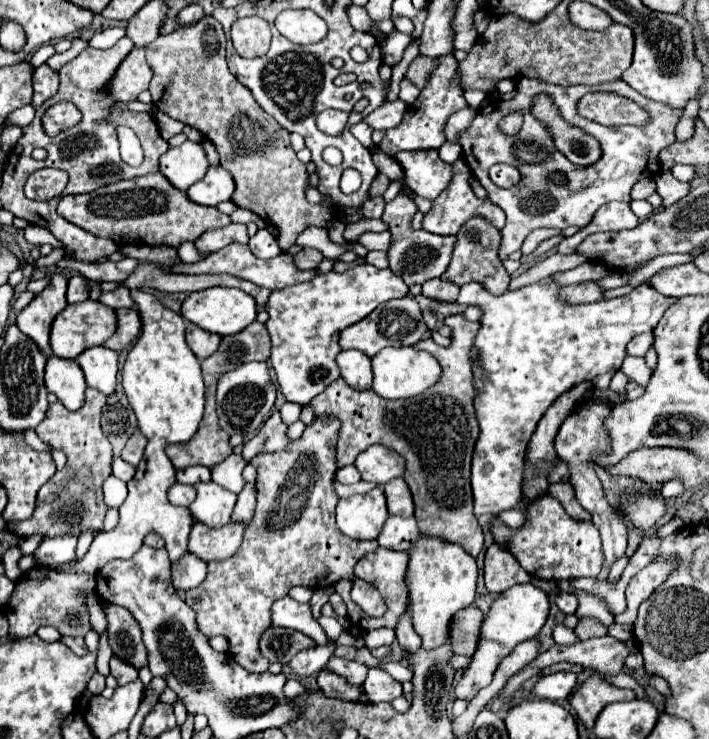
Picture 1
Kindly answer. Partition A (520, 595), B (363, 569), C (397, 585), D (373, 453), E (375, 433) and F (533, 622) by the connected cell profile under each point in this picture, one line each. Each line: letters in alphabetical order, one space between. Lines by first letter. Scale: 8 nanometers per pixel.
A F
B C
D
E

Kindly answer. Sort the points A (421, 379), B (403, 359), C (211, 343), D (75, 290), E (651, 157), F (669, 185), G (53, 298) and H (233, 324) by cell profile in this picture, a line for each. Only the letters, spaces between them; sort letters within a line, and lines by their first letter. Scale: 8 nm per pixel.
A B
C
D
E
F
G
H

